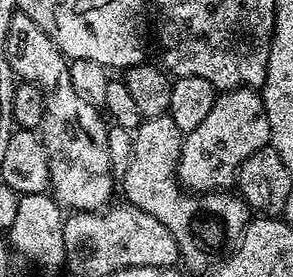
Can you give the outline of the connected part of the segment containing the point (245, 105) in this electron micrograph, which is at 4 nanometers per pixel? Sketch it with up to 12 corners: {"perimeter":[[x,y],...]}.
{"perimeter":[[256,89],[218,93],[182,137],[177,181],[228,191],[270,145]]}

